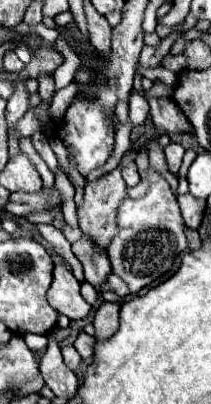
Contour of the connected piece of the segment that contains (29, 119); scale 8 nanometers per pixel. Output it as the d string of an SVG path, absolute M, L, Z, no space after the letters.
M30 108L16 125L20 137L31 137L35 132L41 129L39 121L35 116L34 109Z

